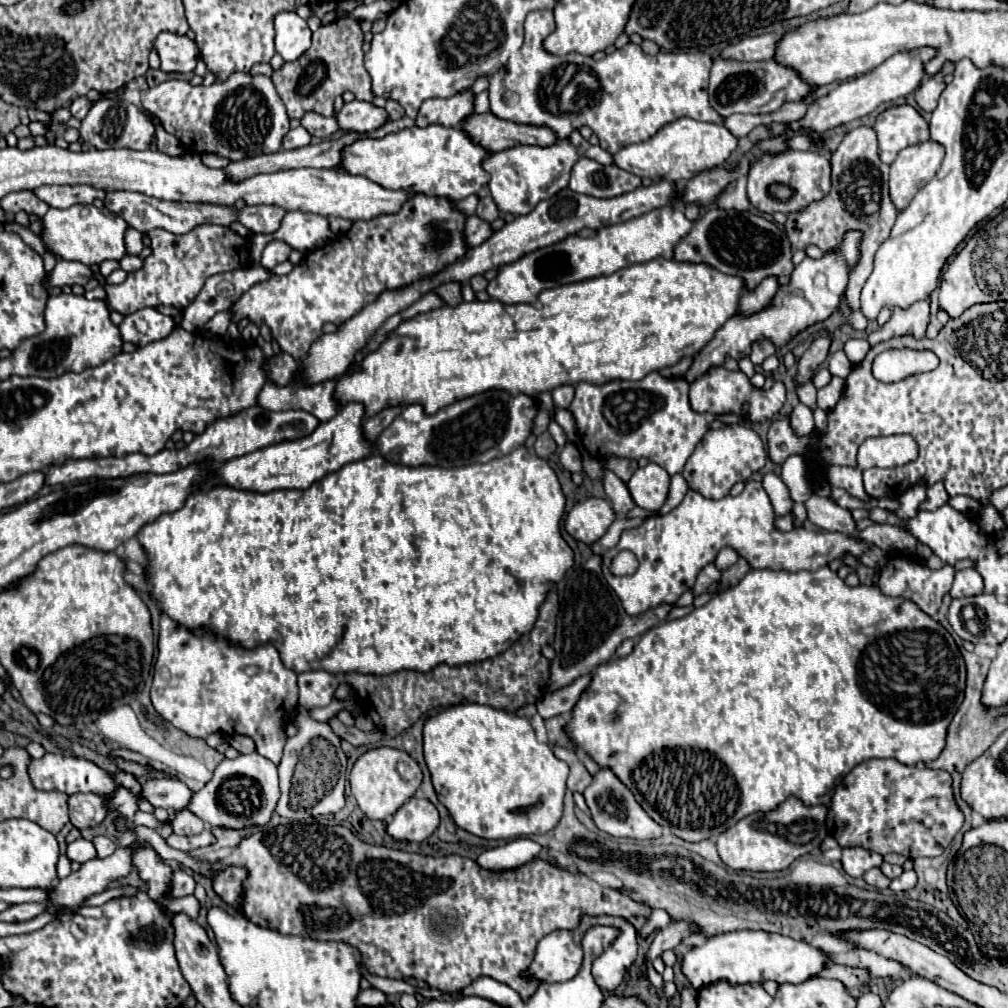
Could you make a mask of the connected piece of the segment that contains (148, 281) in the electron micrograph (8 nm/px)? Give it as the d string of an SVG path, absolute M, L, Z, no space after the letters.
M204 224L182 236L156 228L150 230L148 236L152 240L152 254L144 260L144 266L136 272L130 272L122 284L104 284L104 302L108 310L128 316L146 306L186 308L198 296L210 276L242 266L242 246L246 240L226 226Z

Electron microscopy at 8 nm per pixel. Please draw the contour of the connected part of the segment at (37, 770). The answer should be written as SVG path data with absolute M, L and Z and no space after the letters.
M62 752L56 754L44 754L40 760L30 762L30 778L38 790L60 790L66 794L76 792L94 792L94 794L108 794L114 792L114 780L108 776L102 768L98 768L94 762L80 760L76 756L68 756Z

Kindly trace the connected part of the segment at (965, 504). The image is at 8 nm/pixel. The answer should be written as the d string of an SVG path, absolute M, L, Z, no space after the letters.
M954 496L948 500L948 504L960 512L972 512L974 510L974 514L982 508L982 504L970 496Z

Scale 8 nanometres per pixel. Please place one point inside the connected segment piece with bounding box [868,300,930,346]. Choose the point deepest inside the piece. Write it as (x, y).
(913, 321)

